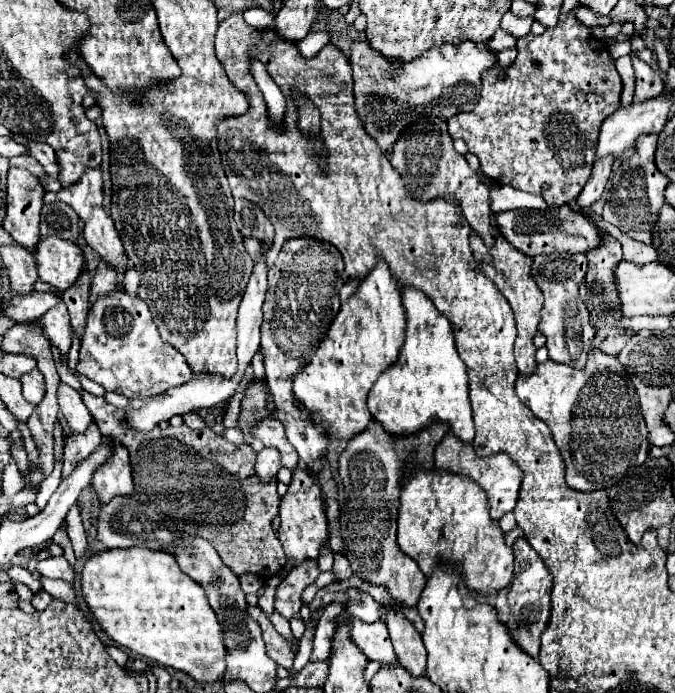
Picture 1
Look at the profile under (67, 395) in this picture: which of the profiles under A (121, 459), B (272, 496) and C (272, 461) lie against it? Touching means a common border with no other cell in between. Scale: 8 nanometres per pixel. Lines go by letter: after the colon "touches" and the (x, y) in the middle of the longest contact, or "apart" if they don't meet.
A: apart
B: touches (86, 406)
C: apart

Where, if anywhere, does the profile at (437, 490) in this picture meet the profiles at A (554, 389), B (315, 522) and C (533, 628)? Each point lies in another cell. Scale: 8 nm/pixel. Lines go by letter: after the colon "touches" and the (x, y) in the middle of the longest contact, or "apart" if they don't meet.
A: apart
B: apart
C: touches (512, 574)

